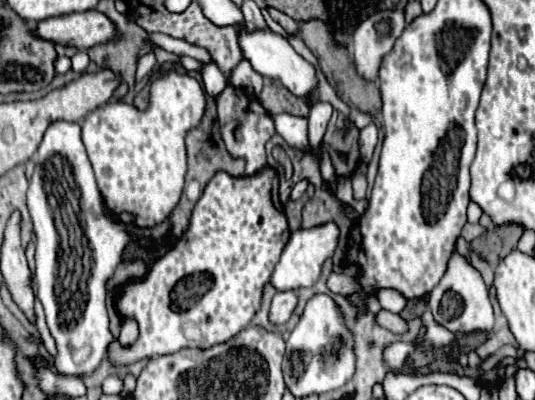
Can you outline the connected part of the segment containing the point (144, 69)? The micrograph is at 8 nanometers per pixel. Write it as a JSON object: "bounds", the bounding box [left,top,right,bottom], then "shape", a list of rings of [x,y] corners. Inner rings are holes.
{"bounds":[136,52,157,82],"shape":[[[153,52],[144,55],[138,62],[136,71],[136,81],[139,82],[143,77],[151,74],[157,67],[156,58]]]}

